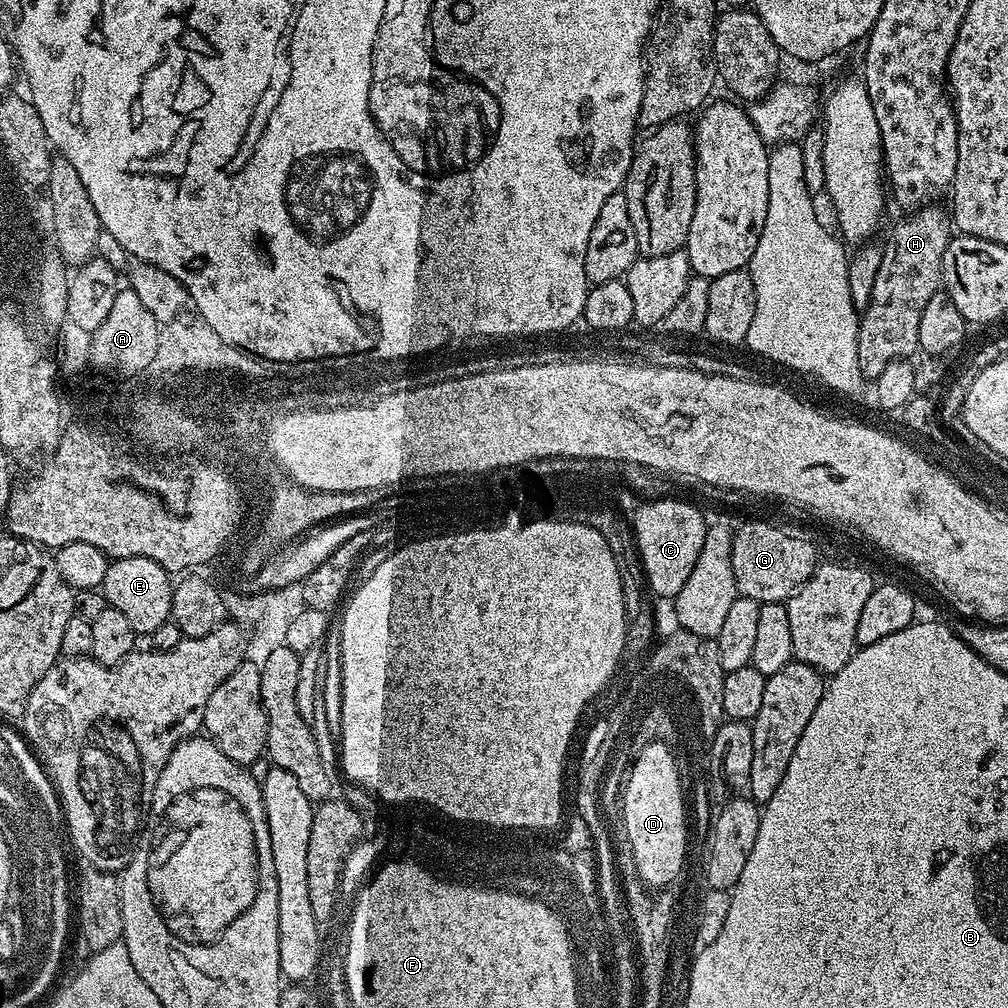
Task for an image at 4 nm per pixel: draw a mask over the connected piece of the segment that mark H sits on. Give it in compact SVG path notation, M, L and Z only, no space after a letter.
M925 205L919 211L911 213L910 218L898 223L891 232L886 244L883 245L883 258L874 288L872 289L871 302L861 313L858 336L859 368L865 379L874 380L882 374L892 361L909 359L919 351L918 333L919 323L922 320L922 311L927 302L938 291L941 291L944 274L944 256L946 246L952 237L952 223L949 213L944 209L936 208L937 205Z

